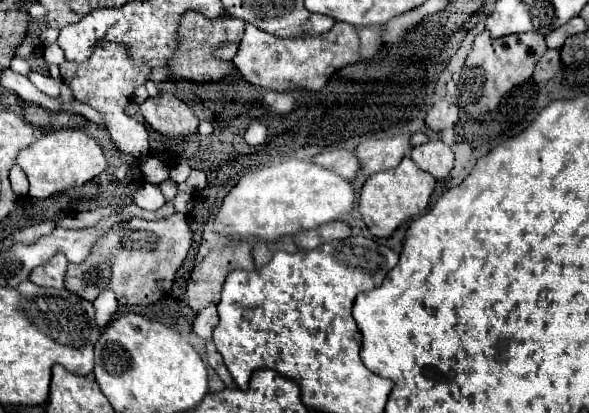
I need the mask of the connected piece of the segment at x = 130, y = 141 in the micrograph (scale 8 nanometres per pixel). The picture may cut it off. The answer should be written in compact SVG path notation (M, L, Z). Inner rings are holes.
M104 42L98 46L92 54L92 58L84 62L62 62L60 64L60 76L64 84L72 90L72 96L94 110L102 114L106 120L106 130L116 144L126 154L132 154L136 158L144 158L148 154L148 130L144 123L138 124L136 120L130 120L124 112L124 106L130 102L132 92L136 86L146 84L150 74L150 66L134 62L128 56L128 48L122 44L112 44Z

